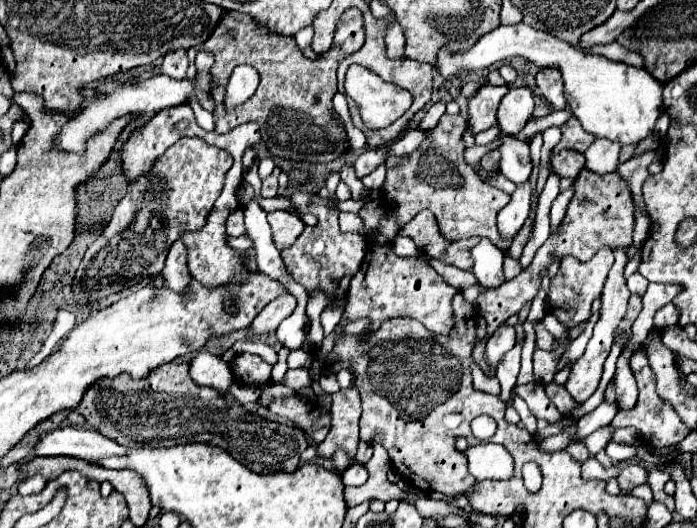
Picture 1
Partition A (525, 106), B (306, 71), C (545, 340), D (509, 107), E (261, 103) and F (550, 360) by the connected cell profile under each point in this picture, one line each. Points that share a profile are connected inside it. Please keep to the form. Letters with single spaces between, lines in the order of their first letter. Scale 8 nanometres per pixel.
A D
B E
C
F

